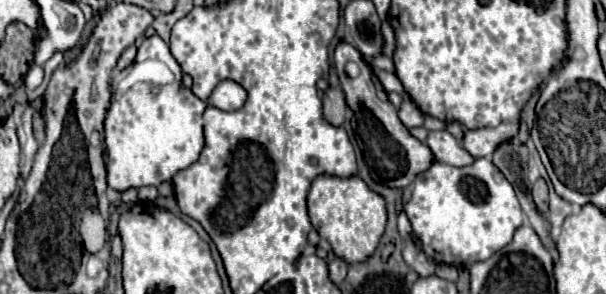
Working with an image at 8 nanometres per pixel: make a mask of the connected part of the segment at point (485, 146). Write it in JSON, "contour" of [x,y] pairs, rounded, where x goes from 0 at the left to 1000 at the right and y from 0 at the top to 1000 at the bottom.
{"contour":[[[825,422],[822,435],[766,442],[762,497],[779,537],[809,531],[822,490],[842,476],[855,449],[855,422]]]}

